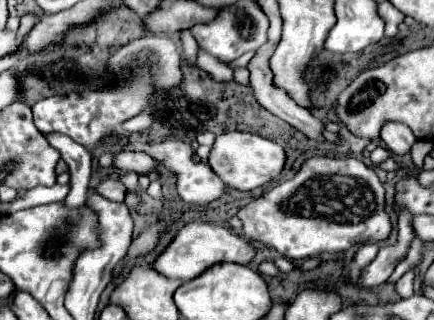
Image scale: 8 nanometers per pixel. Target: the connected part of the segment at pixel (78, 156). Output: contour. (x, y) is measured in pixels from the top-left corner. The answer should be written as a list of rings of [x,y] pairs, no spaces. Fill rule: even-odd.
[[[50,133],[46,135],[46,139],[50,141],[50,145],[54,145],[62,159],[68,163],[70,169],[70,193],[64,199],[68,207],[76,207],[76,205],[84,205],[86,201],[86,193],[88,193],[88,181],[90,181],[90,163],[92,163],[92,155],[78,143],[74,143],[70,137],[60,135],[60,133]]]

